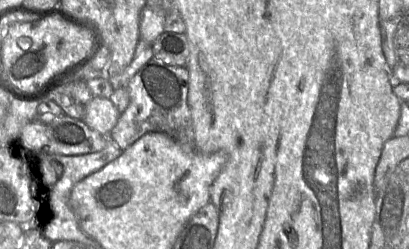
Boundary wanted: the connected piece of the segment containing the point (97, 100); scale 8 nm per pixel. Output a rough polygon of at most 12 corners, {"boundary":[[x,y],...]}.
{"boundary":[[93,97],[82,121],[108,136],[120,114],[109,98]]}

